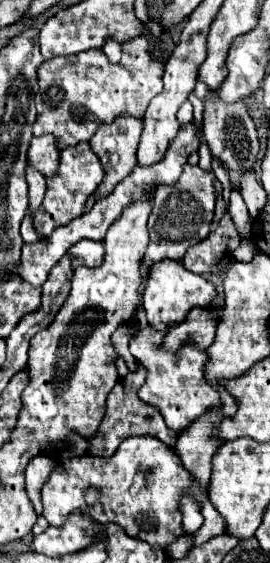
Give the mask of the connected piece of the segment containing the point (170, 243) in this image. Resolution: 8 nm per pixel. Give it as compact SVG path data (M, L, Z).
M184 166L183 173L174 186L160 186L154 196L152 214L148 218L148 230L150 230L150 244L148 250L140 262L142 272L142 284L140 294L144 292L144 284L148 280L146 268L152 268L152 264L160 260L182 260L184 252L192 246L204 240L210 234L210 222L214 216L214 176L208 172L198 172L196 166Z

